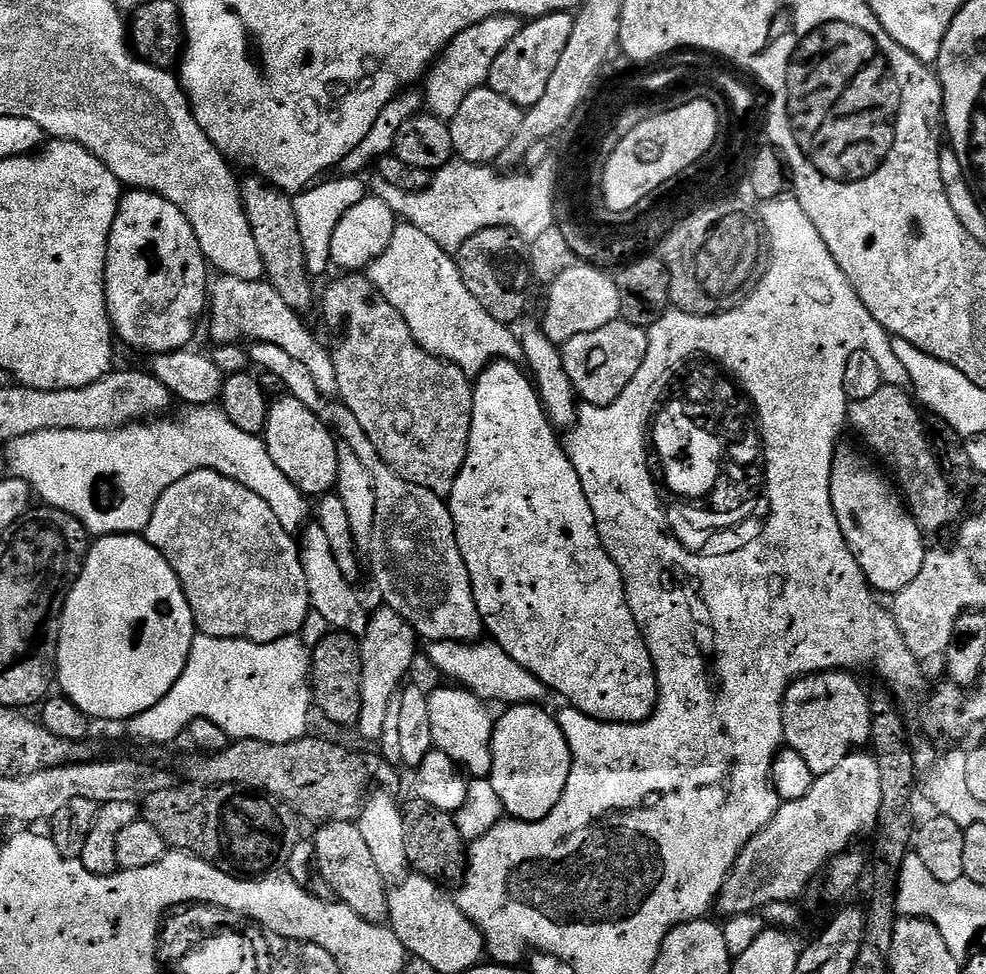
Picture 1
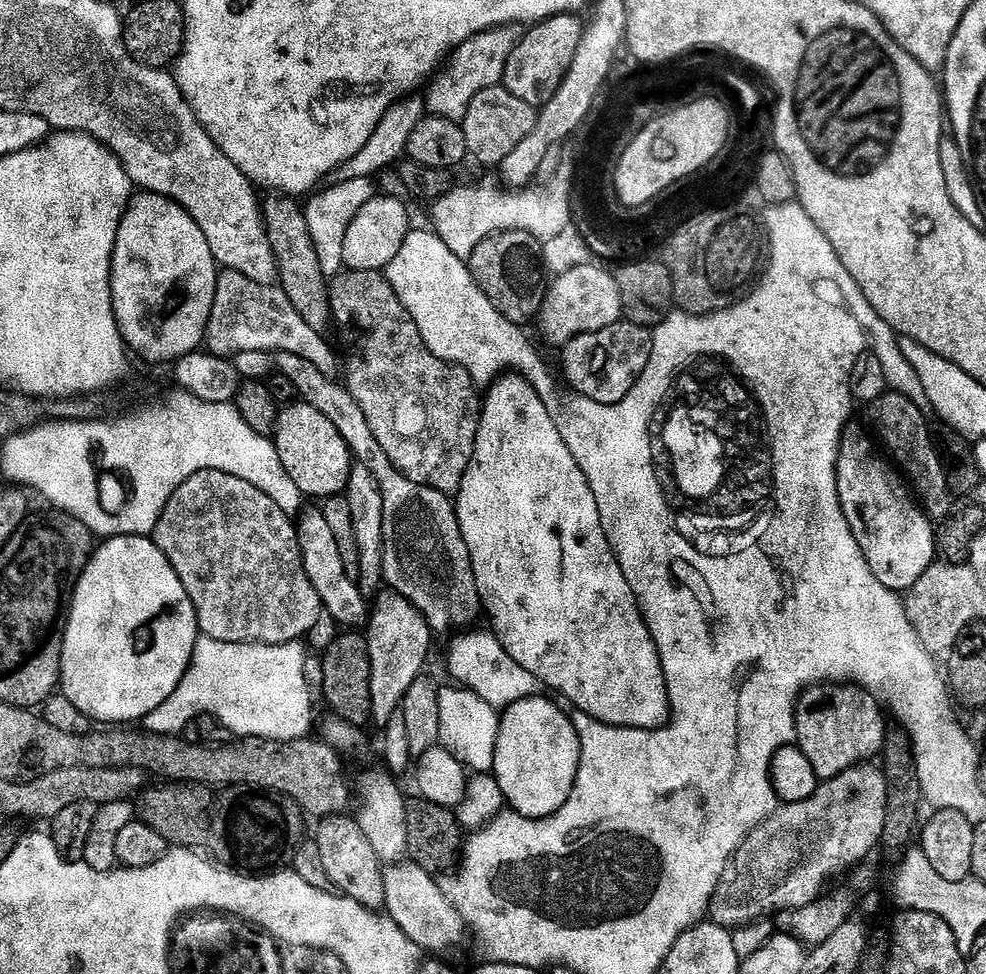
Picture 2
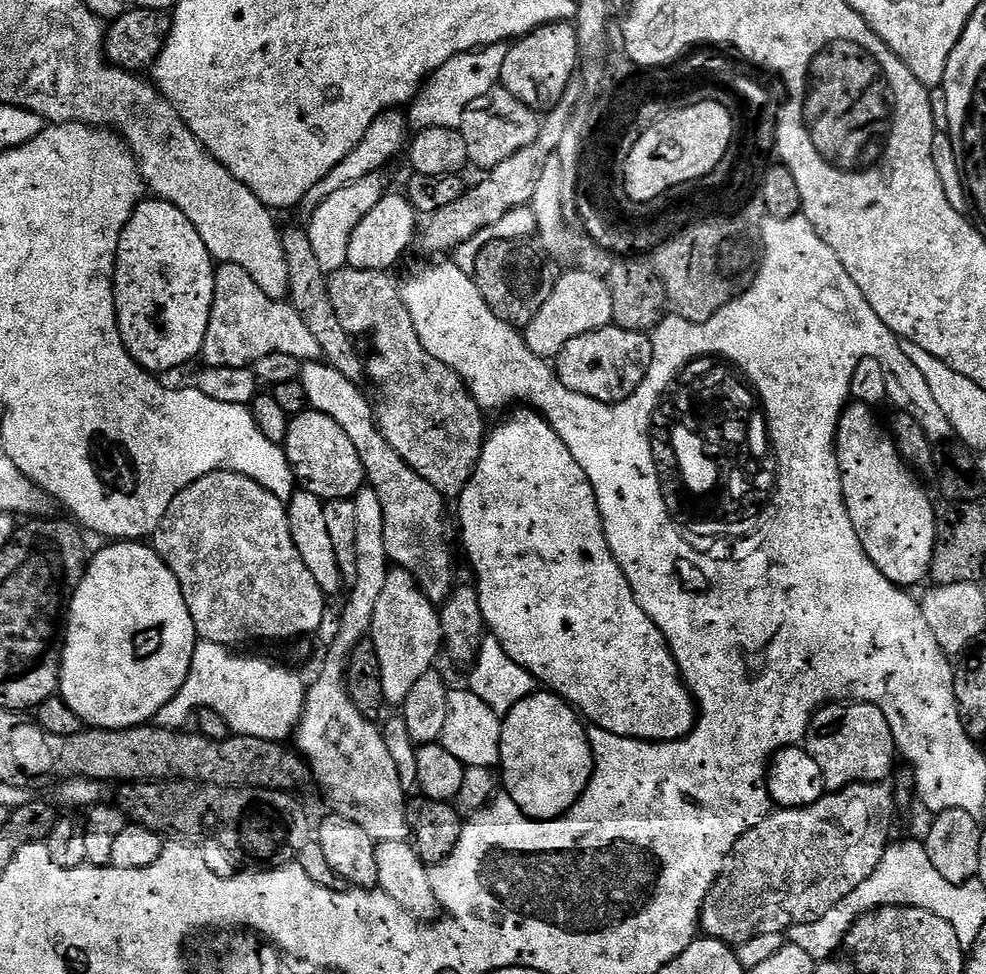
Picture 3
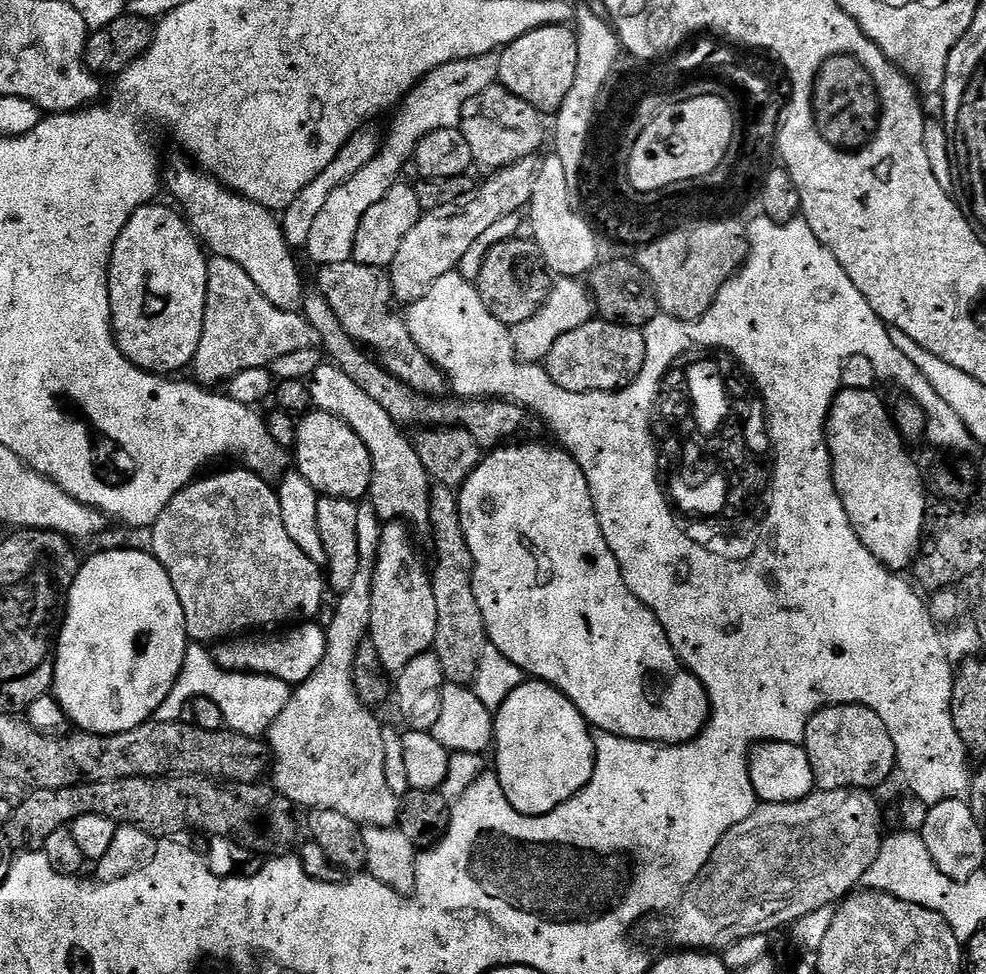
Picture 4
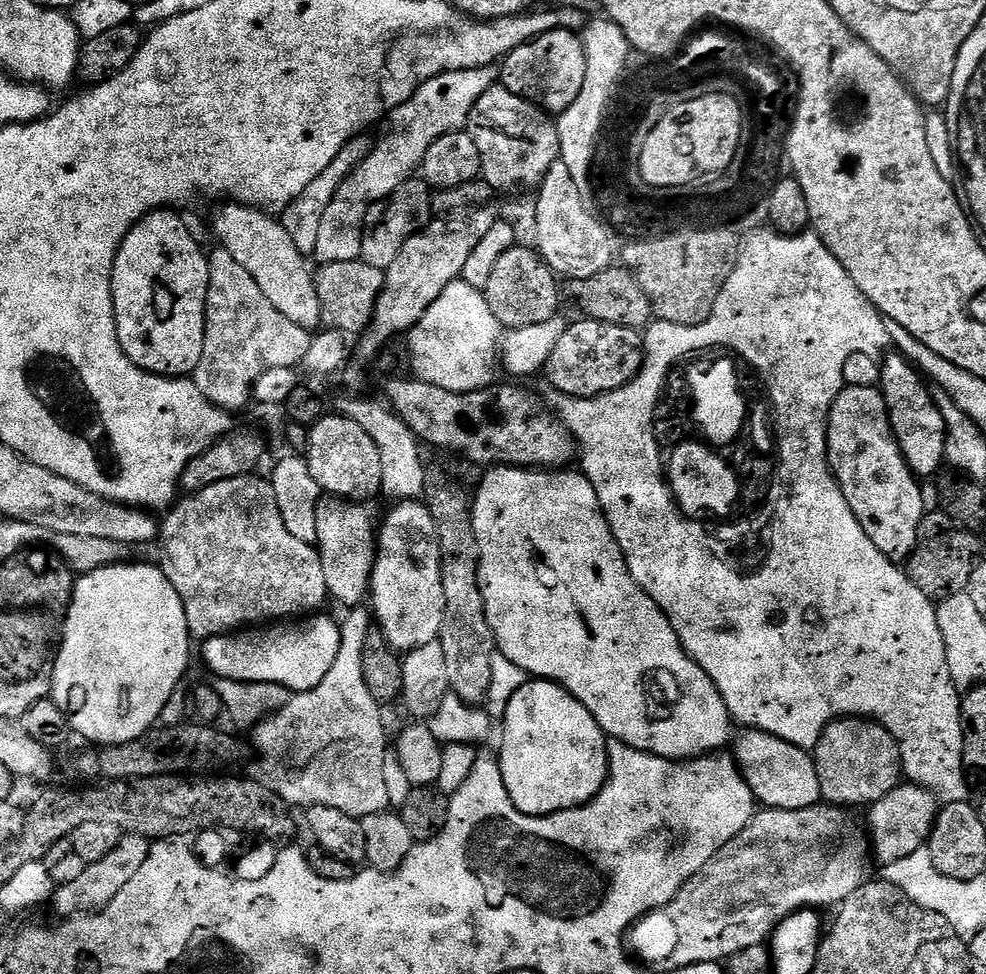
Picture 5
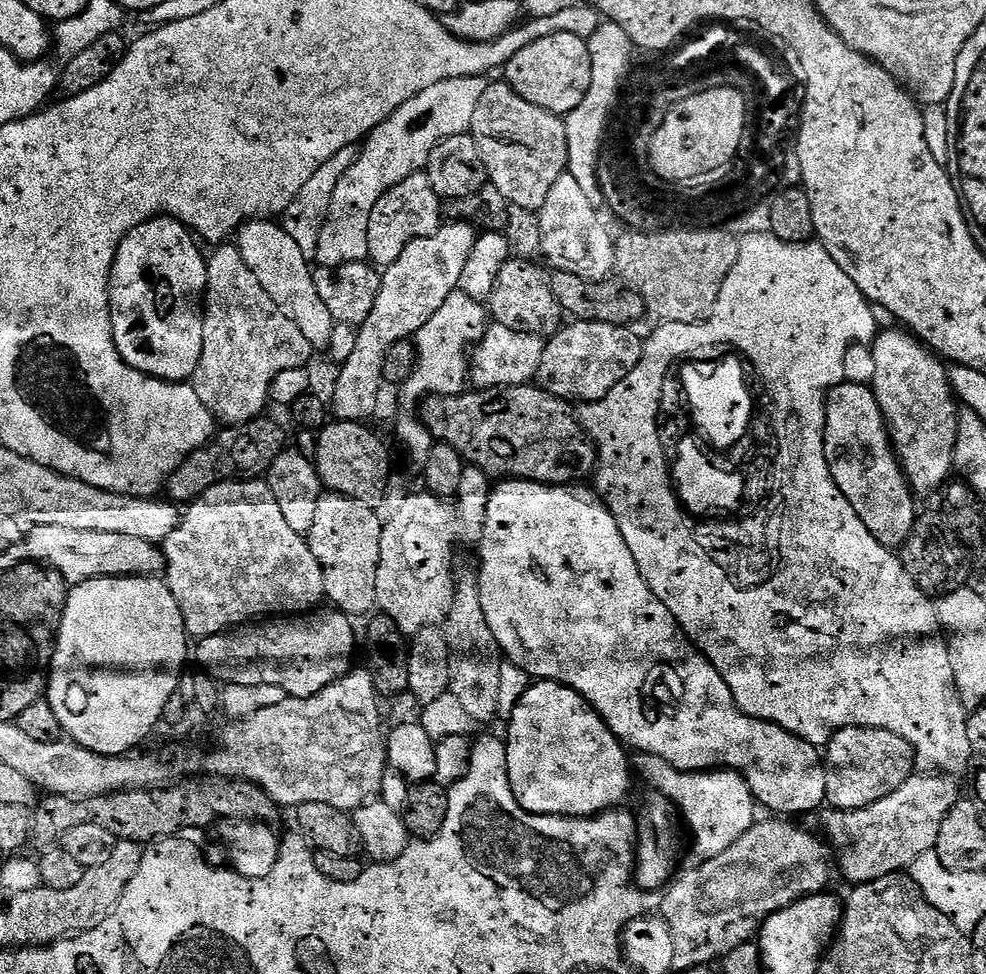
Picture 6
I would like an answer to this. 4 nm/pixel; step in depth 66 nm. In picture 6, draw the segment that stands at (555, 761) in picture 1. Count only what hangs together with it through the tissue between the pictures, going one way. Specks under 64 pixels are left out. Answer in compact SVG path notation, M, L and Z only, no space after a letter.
M553 680L529 683L506 728L510 786L525 812L534 816L599 816L621 805L618 803L632 788L634 768L628 765L625 745L573 688Z

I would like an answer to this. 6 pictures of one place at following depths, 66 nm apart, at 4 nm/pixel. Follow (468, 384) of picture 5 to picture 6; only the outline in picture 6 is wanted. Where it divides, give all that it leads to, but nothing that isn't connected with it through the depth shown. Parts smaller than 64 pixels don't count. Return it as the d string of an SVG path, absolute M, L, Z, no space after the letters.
M457 290L438 309L438 314L422 326L414 337L416 348L416 365L413 373L402 385L404 391L404 412L396 424L396 436L404 443L408 451L408 460L416 467L423 469L431 454L434 441L428 433L428 427L420 421L419 415L413 414L426 396L459 396L465 391L466 381L470 376L470 346L484 337L484 330L490 323L489 313L479 300L470 298L465 292Z

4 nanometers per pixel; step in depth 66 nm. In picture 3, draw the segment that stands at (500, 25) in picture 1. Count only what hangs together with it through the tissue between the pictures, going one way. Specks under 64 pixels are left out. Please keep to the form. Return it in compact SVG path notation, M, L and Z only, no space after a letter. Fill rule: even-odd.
M501 42L488 44L485 48L475 48L472 52L463 52L449 62L443 63L438 71L421 85L407 109L409 125L420 131L428 128L459 129L462 114L466 114L466 106L474 102L482 94L490 94L490 90L500 84L502 62L506 62L509 45ZM412 108L412 109L411 109Z

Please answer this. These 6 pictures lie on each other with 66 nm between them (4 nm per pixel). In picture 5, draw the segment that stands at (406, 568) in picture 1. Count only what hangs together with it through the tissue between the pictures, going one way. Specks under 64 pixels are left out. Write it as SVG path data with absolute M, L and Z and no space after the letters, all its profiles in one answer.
M348 396L345 400L340 400L336 404L335 411L339 415L350 418L374 438L374 446L378 446L378 452L382 454L382 492L389 496L392 502L401 500L415 500L424 495L424 456L420 453L422 449L421 441L416 439L416 435L402 422L402 418L392 411L387 403L379 404L376 400L355 400Z

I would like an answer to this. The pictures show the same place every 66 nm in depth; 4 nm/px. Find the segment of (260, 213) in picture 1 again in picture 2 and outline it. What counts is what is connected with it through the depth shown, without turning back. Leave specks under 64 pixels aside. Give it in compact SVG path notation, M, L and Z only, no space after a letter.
M268 198L264 200L264 229L270 242L270 250L274 250L278 287L290 298L294 310L298 310L308 325L321 333L333 327L332 307L328 297L329 277L322 274L322 266L318 266L318 250L314 250L314 238L310 238L310 226L304 217L304 208L292 198Z

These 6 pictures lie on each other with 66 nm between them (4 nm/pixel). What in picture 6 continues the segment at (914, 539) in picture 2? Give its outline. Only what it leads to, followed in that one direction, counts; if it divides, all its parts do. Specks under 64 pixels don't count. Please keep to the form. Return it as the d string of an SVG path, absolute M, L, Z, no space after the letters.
M845 382L829 388L828 401L824 405L826 462L834 482L838 482L838 490L846 494L846 502L854 506L866 530L870 530L882 546L893 550L903 548L918 519L918 500L904 477L896 449L892 447L878 398L869 385Z

